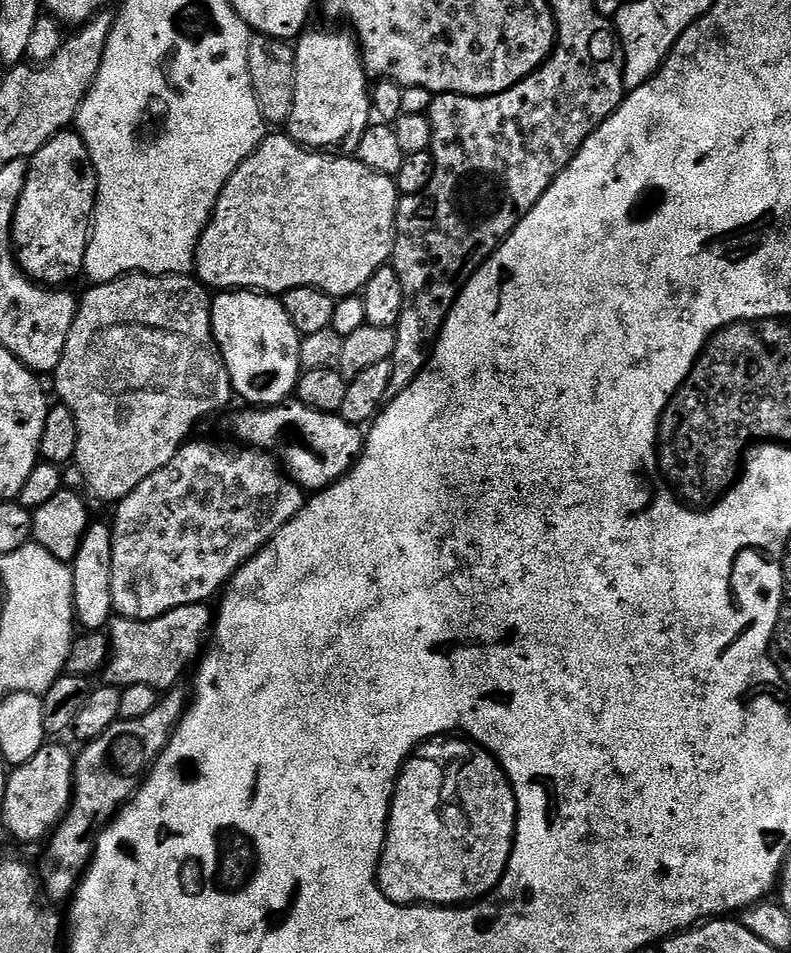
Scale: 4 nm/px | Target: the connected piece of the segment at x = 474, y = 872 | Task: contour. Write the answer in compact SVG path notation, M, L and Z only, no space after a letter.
M464 740L460 744L432 744L432 748L424 748L408 764L404 780L399 780L392 791L387 834L376 867L380 893L400 907L457 907L475 902L484 888L493 888L496 879L504 876L513 826L512 796L508 796L508 788L500 784L496 768L484 756L476 757Z

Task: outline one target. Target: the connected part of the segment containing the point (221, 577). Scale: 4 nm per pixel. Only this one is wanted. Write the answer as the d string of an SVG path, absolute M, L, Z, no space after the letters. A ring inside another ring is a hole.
M185 443L170 458L170 462L162 470L154 470L146 482L142 482L131 492L127 498L115 505L116 512L110 519L110 551L106 561L108 565L109 594L112 596L112 611L124 620L156 620L162 614L172 612L175 608L190 606L191 604L203 604L211 601L211 596L217 593L227 584L232 574L239 570L253 554L259 552L264 545L272 540L274 534L286 526L297 516L306 503L305 493L299 484L293 482L282 471L281 465L275 459L272 460L267 451L244 450L248 452L235 452L232 448L219 448L216 444L192 444Z

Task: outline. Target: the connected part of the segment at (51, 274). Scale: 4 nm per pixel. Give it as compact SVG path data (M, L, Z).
M72 130L49 138L28 160L28 173L12 215L10 244L16 247L19 271L37 285L64 286L67 280L81 275L94 207L89 168L88 152Z

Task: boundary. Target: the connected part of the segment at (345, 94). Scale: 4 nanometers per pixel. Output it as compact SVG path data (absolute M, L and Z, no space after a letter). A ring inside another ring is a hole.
M312 32L301 35L295 41L296 47L296 73L290 76L290 99L292 109L286 121L286 135L289 140L309 150L336 150L340 143L352 135L359 138L369 127L368 105L370 95L364 89L365 73L362 71L362 60L348 45L344 36L335 36L332 32Z

